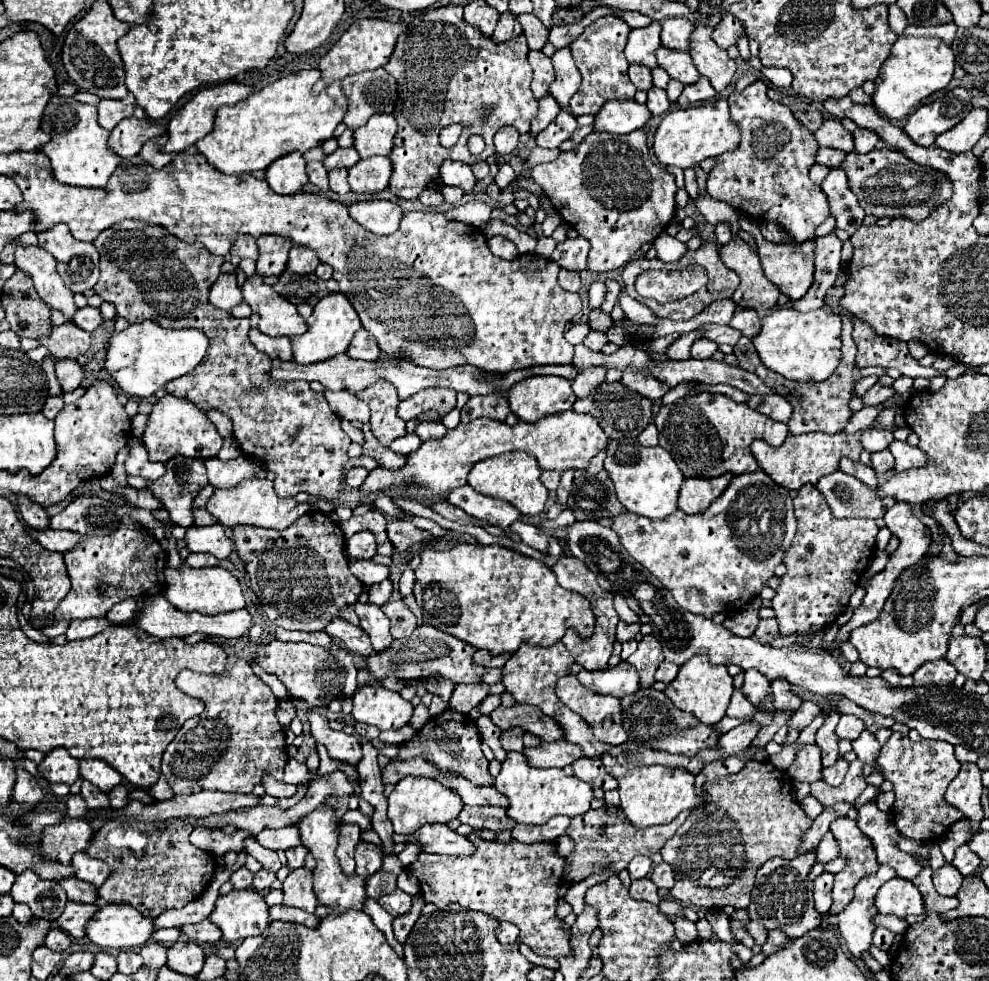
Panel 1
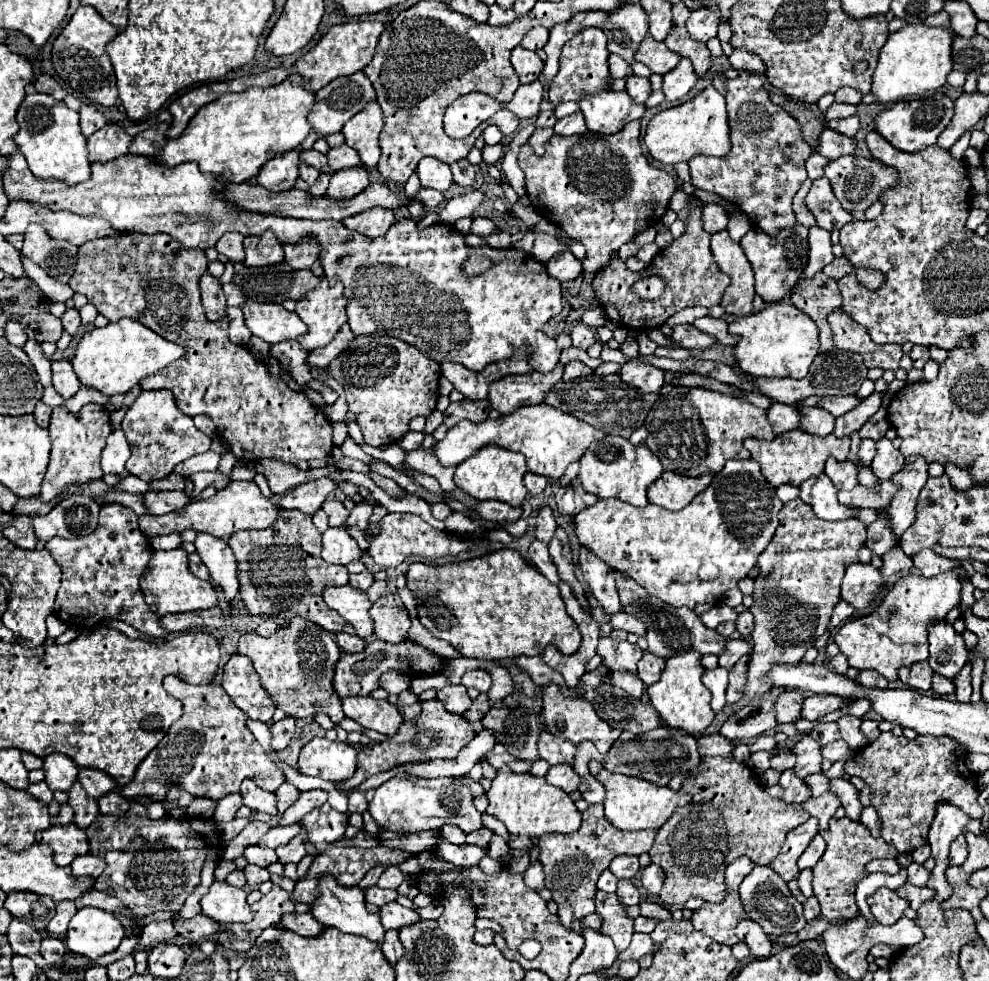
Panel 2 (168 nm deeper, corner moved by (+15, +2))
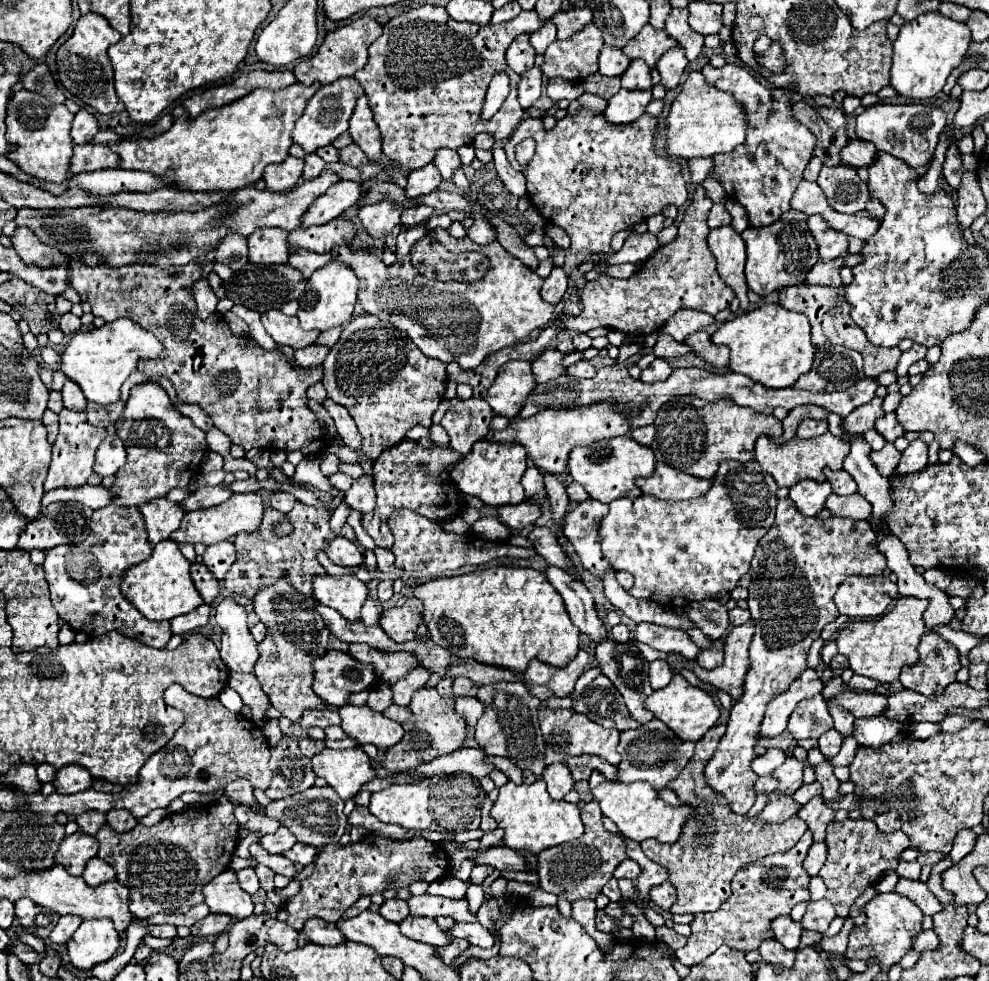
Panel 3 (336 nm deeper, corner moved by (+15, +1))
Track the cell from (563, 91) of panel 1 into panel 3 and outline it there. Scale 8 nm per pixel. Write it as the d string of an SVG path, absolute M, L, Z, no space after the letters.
M572 5L564 11L558 11L552 17L552 21L558 27L558 39L568 39L570 35L574 35L576 31L580 31L584 25L592 21L592 9Z

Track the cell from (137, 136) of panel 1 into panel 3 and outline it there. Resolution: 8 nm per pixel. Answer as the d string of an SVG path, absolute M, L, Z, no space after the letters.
M76 145L72 163L70 163L70 173L78 175L84 171L96 171L96 169L112 169L118 167L118 157L112 153L110 145Z

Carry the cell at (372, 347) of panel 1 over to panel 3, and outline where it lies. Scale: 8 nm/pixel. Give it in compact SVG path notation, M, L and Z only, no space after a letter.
M312 345L312 347L304 347L304 349L298 349L294 351L294 359L300 367L312 367L312 365L322 365L324 357L328 355L328 349L326 345Z

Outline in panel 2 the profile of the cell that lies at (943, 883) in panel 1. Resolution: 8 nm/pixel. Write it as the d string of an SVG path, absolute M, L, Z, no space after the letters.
M912 862L912 864L908 866L908 882L910 882L912 886L926 886L928 880L930 880L930 872L928 872L924 866L920 866L920 864L916 864L916 862Z

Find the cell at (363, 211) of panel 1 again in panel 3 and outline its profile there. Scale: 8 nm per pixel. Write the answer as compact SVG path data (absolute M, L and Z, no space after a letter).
M378 201L372 205L364 205L358 211L358 217L364 229L372 237L386 237L396 225L400 225L402 207L392 201Z

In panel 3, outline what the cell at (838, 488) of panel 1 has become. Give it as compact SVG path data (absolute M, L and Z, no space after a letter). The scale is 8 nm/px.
M802 479L790 487L790 499L794 501L796 509L804 515L818 515L824 509L824 501L830 495L830 485L816 483L812 479Z

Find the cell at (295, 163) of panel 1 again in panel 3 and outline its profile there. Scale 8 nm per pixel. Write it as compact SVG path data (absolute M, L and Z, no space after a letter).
M288 155L284 159L284 163L276 163L276 165L268 165L268 169L264 171L264 181L266 181L266 189L270 191L290 191L298 179L302 177L302 167L304 167L304 159L292 157Z

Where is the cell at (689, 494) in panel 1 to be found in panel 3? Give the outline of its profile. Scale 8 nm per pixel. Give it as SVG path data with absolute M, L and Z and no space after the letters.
M656 463L656 469L650 477L636 479L636 485L642 493L658 497L658 499L694 499L706 493L712 487L710 479L698 479L684 471L672 469L670 465Z

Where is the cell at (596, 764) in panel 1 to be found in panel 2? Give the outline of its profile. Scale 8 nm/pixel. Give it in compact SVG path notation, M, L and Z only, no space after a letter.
M556 764L556 766L550 766L546 780L548 784L564 788L566 792L574 792L580 786L582 776L578 776L570 764Z

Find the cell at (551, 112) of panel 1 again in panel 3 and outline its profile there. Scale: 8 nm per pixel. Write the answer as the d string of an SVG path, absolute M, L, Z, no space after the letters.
M532 67L526 73L522 73L520 83L518 83L518 101L522 109L530 109L532 103L540 97L542 91L542 71L540 67Z

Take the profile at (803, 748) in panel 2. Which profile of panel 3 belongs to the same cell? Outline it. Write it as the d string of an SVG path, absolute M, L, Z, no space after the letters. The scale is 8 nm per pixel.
M788 757L784 765L774 769L772 777L778 779L778 793L780 795L794 795L802 785L802 771L804 763L800 763L796 757Z

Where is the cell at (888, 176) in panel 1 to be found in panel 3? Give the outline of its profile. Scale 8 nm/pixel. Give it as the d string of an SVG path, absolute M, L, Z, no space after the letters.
M822 167L818 185L822 187L828 205L838 213L854 215L864 211L868 201L868 187L852 167Z

